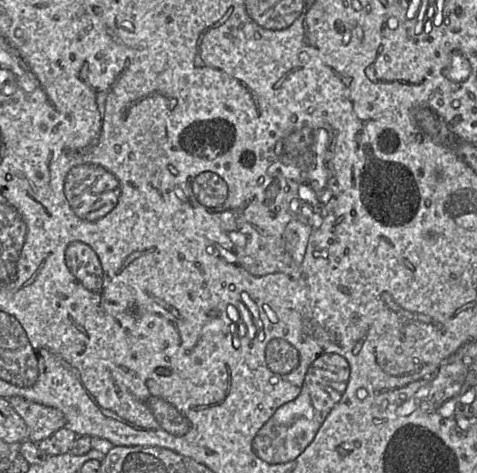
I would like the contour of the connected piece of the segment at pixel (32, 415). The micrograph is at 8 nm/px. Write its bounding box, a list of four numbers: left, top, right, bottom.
[6,396,66,443]

